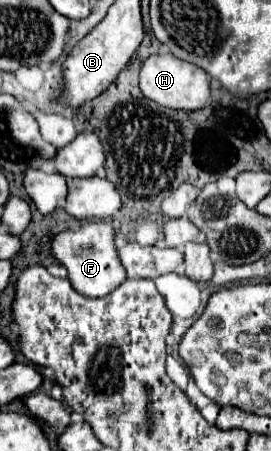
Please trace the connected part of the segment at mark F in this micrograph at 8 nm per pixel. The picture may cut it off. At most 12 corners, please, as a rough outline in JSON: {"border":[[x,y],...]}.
{"border":[[86,222],[52,252],[80,294],[102,298],[126,280],[114,226]]}

